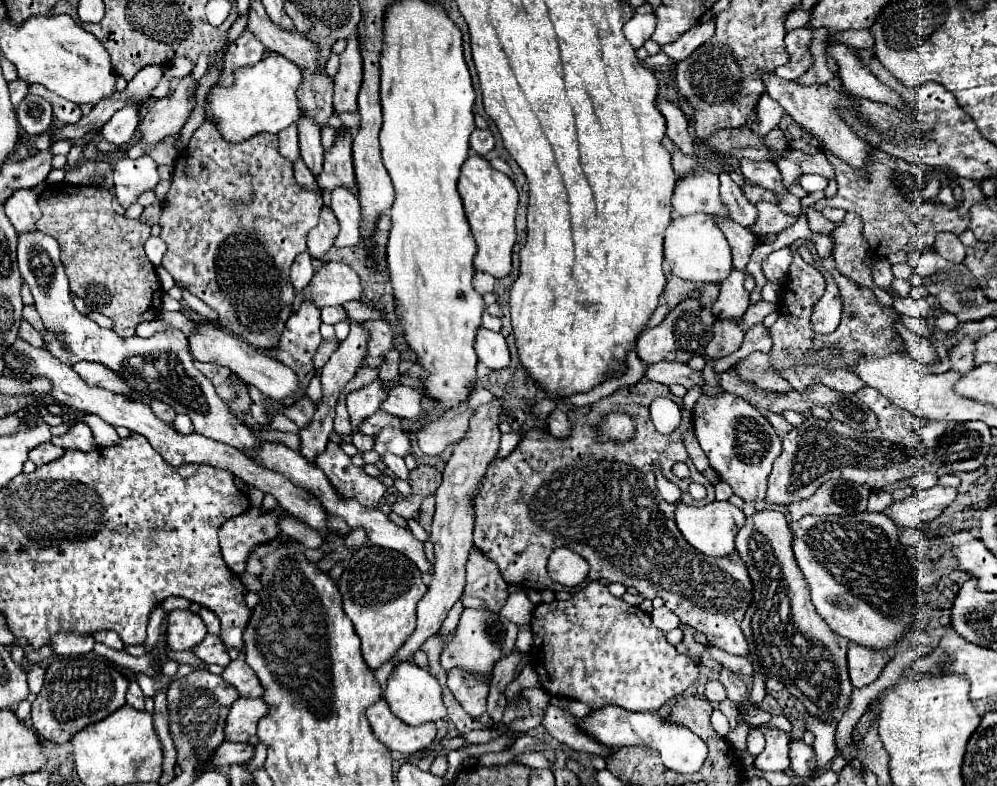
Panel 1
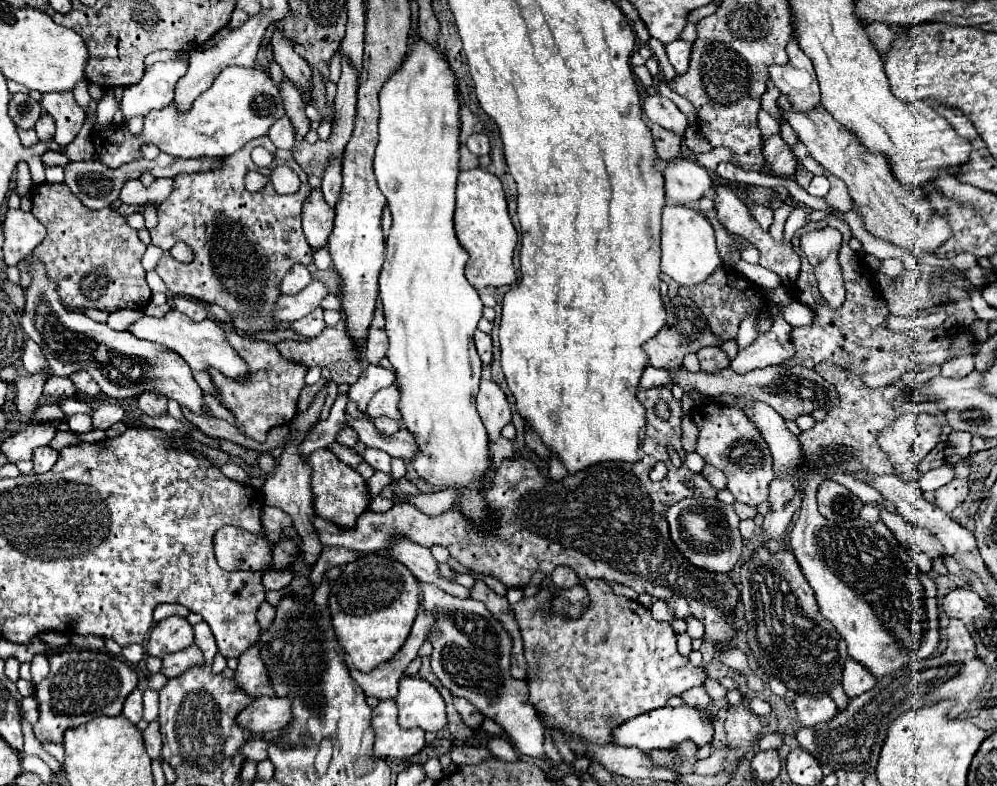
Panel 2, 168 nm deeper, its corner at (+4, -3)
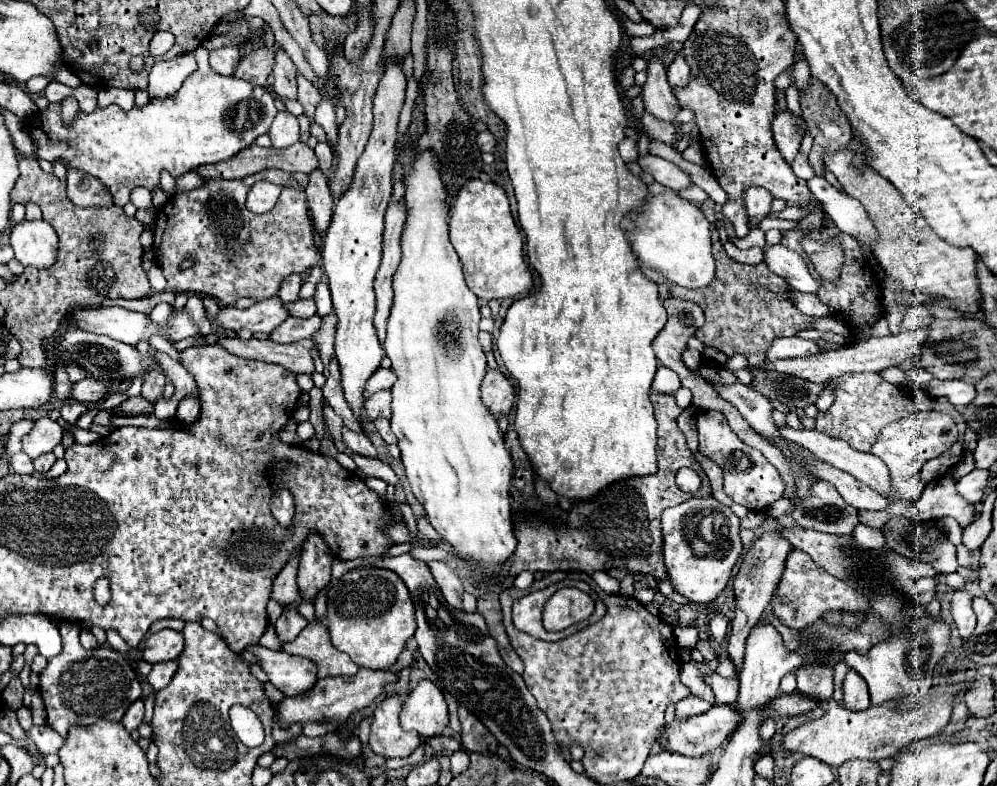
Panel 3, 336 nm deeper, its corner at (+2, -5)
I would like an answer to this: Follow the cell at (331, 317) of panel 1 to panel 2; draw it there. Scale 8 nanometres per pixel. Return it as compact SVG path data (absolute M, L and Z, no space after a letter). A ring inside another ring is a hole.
M322 307L314 309L314 313L310 313L310 315L292 323L292 329L296 333L308 335L308 337L316 337L318 333L322 333L324 327L326 327L326 323L324 323L324 309Z

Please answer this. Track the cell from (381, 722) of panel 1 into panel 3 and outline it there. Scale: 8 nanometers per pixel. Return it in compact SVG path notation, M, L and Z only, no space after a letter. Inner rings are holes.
M400 697L384 699L372 715L368 747L382 757L408 757L418 745L420 735L416 731L404 731L398 715L402 709Z

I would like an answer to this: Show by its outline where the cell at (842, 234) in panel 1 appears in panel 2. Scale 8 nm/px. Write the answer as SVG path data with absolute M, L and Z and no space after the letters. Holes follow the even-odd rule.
M827 173L826 177L830 181L830 193L824 197L828 201L828 205L840 209L842 213L852 211L854 209L854 203L852 203L852 197L848 195L848 189L846 189L844 181L840 181L838 177L830 173Z

